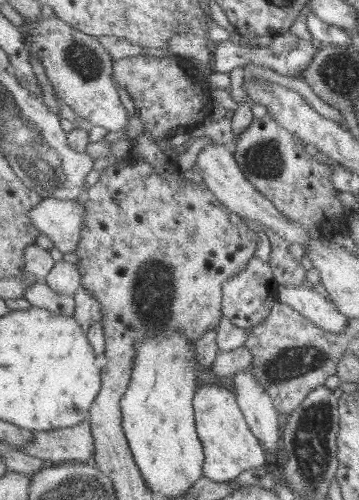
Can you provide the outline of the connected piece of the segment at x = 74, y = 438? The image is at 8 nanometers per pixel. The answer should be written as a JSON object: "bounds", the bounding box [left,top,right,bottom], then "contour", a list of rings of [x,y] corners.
{"bounds":[19,419,96,464],"contour":[[[86,419],[78,426],[69,428],[59,428],[51,431],[31,431],[35,437],[31,443],[19,446],[25,453],[45,460],[48,463],[70,464],[72,462],[93,462],[96,445],[90,419]]]}

